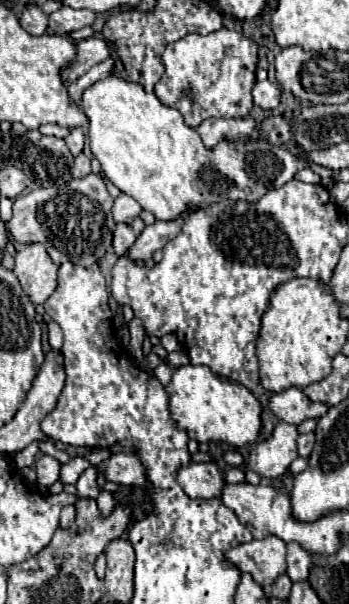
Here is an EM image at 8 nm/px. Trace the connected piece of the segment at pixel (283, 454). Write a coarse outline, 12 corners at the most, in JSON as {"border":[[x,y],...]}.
{"border":[[279,420],[257,442],[249,468],[265,478],[285,474],[297,454],[297,426]]}

